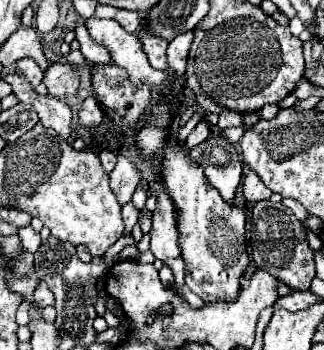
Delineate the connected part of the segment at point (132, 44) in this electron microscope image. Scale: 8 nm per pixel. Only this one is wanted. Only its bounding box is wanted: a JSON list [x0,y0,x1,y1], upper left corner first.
[86,17,172,89]

